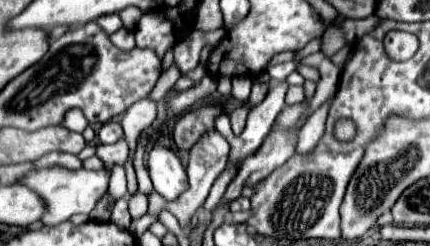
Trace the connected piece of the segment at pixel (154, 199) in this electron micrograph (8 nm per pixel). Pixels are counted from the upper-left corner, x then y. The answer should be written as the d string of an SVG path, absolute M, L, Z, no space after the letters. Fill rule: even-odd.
M208 131L200 137L200 141L190 149L190 161L188 161L188 181L190 181L190 189L184 191L176 201L167 203L167 201L160 196L155 190L148 196L148 212L150 215L158 215L163 209L168 209L170 213L174 213L180 221L180 227L184 227L190 217L194 215L194 211L206 201L210 187L214 185L216 177L220 177L220 173L226 169L228 165L228 157L230 157L230 143L224 141L224 135L220 135L218 131Z

